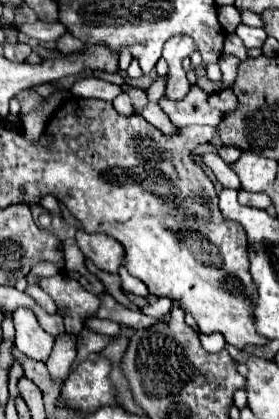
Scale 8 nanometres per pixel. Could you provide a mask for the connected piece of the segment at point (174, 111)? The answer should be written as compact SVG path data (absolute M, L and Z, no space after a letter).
M192 84L188 96L178 102L160 98L160 108L170 116L172 124L178 128L186 128L192 124L218 126L218 122L222 120L222 112L208 104L208 94L204 94L196 84Z

